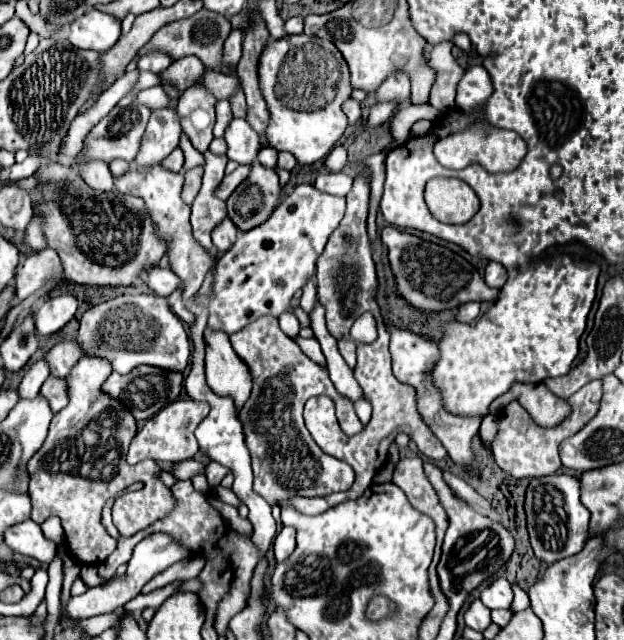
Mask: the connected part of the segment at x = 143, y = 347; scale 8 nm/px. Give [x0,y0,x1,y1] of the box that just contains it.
[76,294,190,374]

